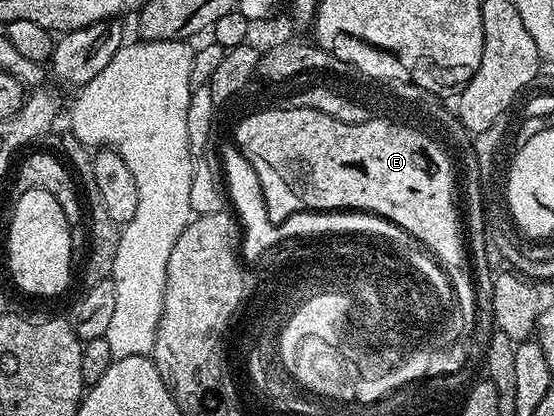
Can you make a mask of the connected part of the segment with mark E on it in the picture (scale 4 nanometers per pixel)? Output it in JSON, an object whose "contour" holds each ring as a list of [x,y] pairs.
{"contour":[[[293,109],[284,114],[255,116],[253,122],[249,122],[239,129],[238,141],[243,157],[253,166],[253,170],[261,182],[264,200],[271,206],[275,206],[278,200],[283,203],[276,212],[274,209],[273,216],[276,221],[286,220],[291,213],[304,210],[358,210],[360,213],[372,213],[397,225],[401,230],[405,230],[413,239],[419,240],[428,252],[435,256],[436,261],[447,264],[445,270],[449,272],[451,277],[455,277],[453,286],[460,294],[469,291],[467,289],[471,286],[471,268],[467,265],[467,248],[463,245],[465,233],[455,229],[455,212],[451,212],[451,172],[447,172],[447,159],[444,156],[439,156],[439,148],[435,148],[435,144],[430,144],[428,140],[423,140],[423,136],[415,136],[415,132],[407,132],[407,128],[391,128],[391,124],[386,124],[383,121],[360,124],[340,121],[334,124],[334,122],[327,120],[327,116],[304,114],[301,109]]]}

